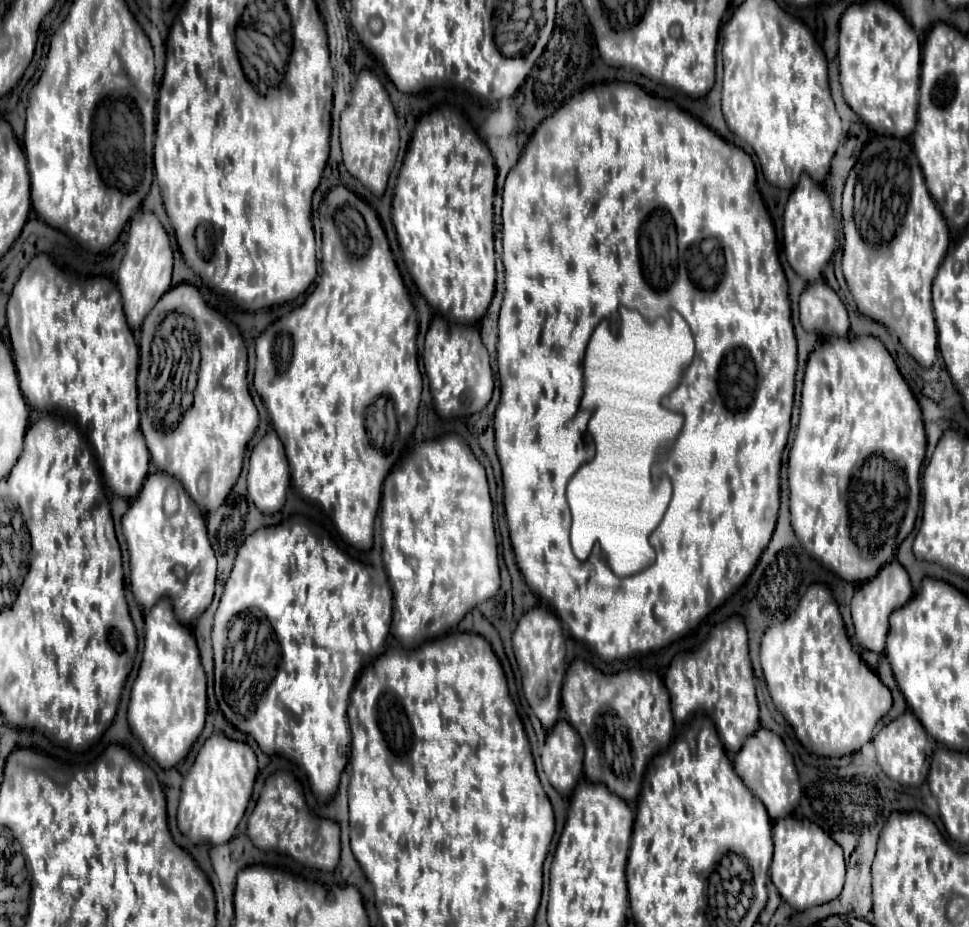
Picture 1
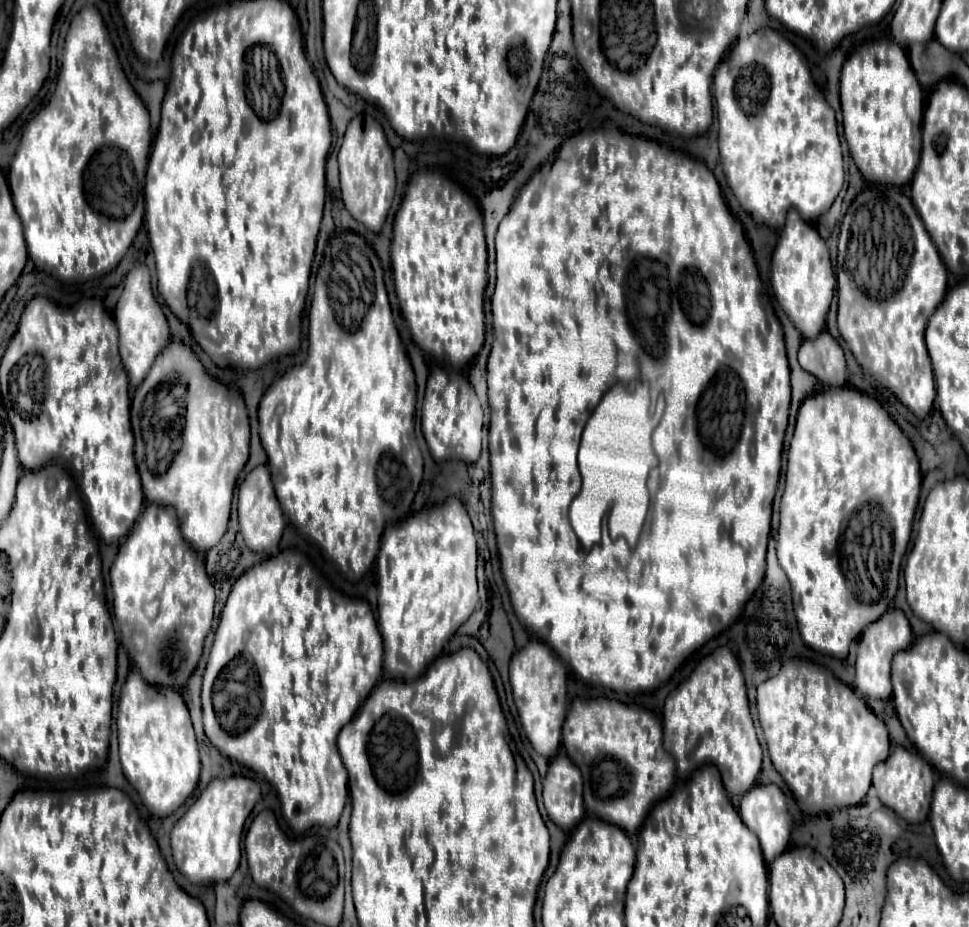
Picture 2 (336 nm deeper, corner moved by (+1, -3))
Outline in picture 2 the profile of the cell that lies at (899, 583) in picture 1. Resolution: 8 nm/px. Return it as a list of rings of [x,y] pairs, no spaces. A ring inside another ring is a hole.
[[[889,609],[877,623],[871,623],[857,647],[857,663],[855,663],[855,691],[863,697],[871,699],[889,699],[891,697],[891,659],[895,653],[907,649],[913,641],[911,627],[903,611]]]

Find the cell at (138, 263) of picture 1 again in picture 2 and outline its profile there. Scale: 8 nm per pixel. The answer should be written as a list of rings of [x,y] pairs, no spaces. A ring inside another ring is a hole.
[[[137,263],[125,277],[125,287],[123,287],[123,293],[115,307],[115,323],[119,327],[119,351],[121,351],[125,371],[129,375],[129,383],[131,383],[131,387],[139,387],[145,381],[157,355],[171,341],[167,319],[151,291],[149,271],[141,263]]]

